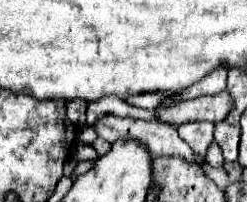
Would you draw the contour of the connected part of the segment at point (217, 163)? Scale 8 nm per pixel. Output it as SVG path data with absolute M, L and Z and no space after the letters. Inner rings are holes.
M216 144L210 146L210 152L208 152L208 156L206 156L206 162L208 162L208 166L212 166L212 168L222 168L224 158L222 158L222 152L220 152L220 148L218 148Z

